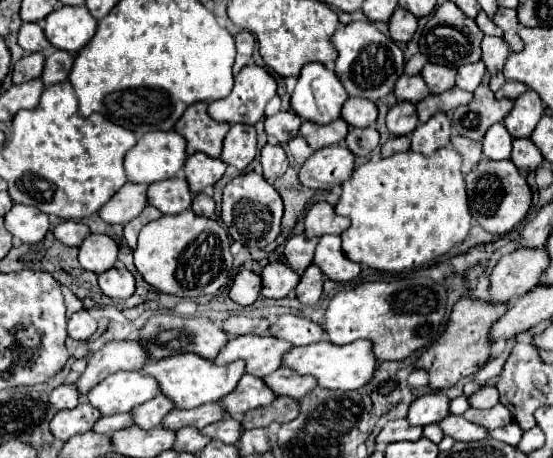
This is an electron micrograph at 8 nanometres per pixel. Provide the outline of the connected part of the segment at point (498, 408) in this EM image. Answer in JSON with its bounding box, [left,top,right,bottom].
[463,403,511,433]

